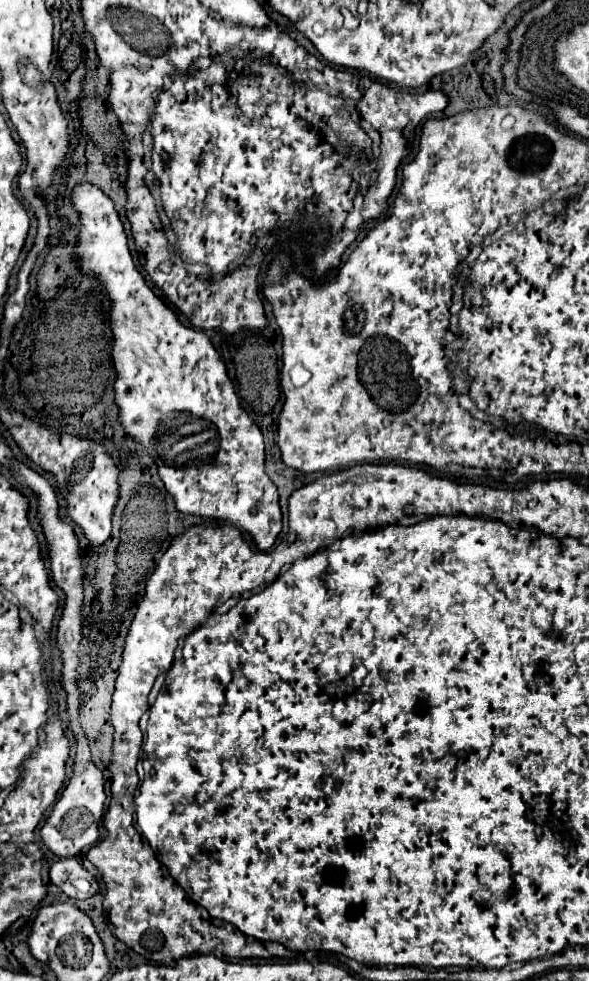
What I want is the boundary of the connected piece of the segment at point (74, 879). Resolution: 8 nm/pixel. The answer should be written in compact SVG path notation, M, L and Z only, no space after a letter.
M75 858L55 862L49 874L51 874L51 882L59 886L69 898L85 900L99 890L95 876L89 870L85 870L83 864Z

